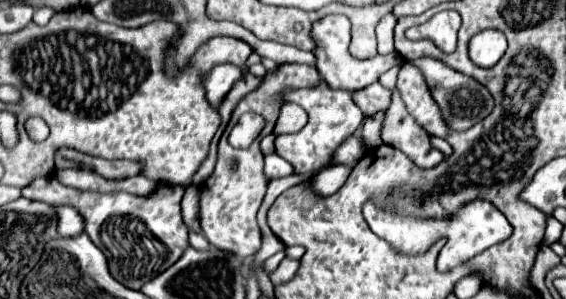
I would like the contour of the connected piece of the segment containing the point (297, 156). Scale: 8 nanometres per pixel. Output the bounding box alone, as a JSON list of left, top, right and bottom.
[274,81,364,173]

